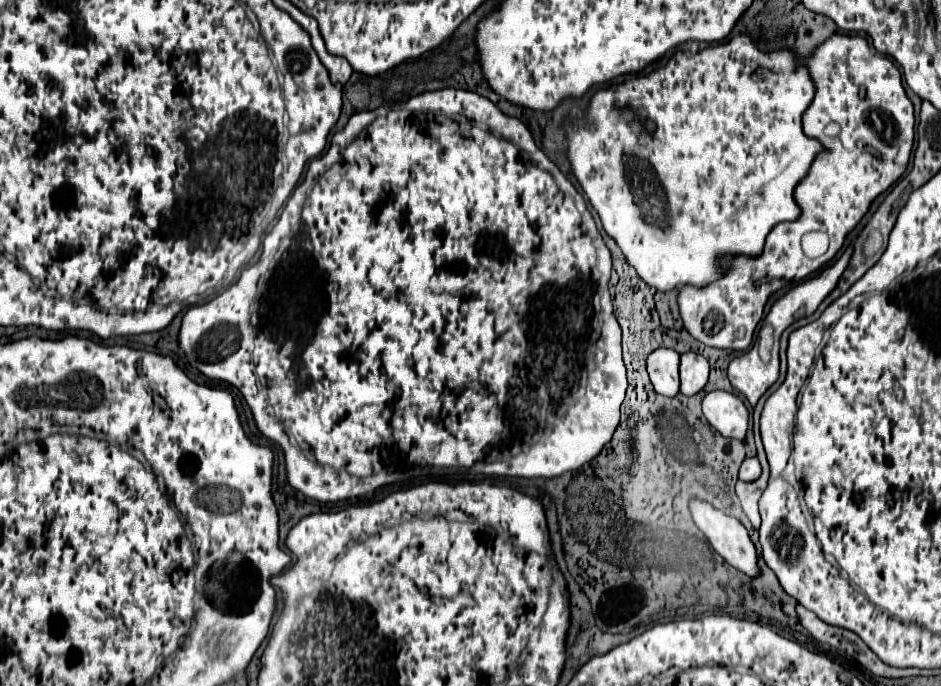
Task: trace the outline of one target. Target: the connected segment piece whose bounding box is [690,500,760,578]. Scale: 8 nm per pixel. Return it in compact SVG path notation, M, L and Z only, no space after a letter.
M692 500L690 510L696 526L704 532L710 546L730 566L734 566L750 578L760 576L756 546L750 540L748 530L738 520L724 512L718 512L710 504L702 504L700 500Z

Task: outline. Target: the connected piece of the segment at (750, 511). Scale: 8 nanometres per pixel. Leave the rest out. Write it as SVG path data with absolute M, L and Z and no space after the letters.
M760 458L760 460L762 460L764 470L762 470L762 476L758 478L758 482L750 482L750 484L746 484L746 482L738 482L738 498L740 498L740 504L742 504L746 516L750 518L750 522L752 522L752 526L754 526L756 530L760 528L758 500L760 500L762 492L766 490L766 486L768 486L768 476L770 476L768 462L766 462L764 458Z

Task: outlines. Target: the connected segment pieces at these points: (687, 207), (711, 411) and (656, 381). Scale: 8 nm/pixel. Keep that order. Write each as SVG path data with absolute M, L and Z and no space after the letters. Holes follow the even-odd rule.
M740 34L740 36L732 38L726 44L704 48L702 52L692 54L692 56L688 56L686 52L676 52L662 68L652 72L652 76L632 78L632 80L628 80L620 86L600 90L596 94L598 96L594 96L594 100L588 106L590 122L580 124L580 126L566 124L568 160L572 164L574 176L578 178L580 186L584 188L588 200L592 202L596 212L600 214L604 230L616 240L616 244L622 248L628 264L636 268L638 276L646 284L654 286L662 292L680 288L684 284L692 284L692 286L710 284L710 280L716 280L718 274L720 274L718 256L722 256L722 254L758 256L764 248L764 240L766 240L768 232L778 222L796 220L800 216L800 208L798 208L798 204L794 204L794 184L798 184L798 180L802 180L802 176L806 176L806 170L810 170L810 164L812 164L814 156L818 154L818 140L810 140L802 132L802 126L800 126L802 124L802 110L806 110L810 106L810 100L814 98L814 84L812 84L806 68L802 68L800 62L794 56L790 56L790 52L782 50L782 52L766 54L766 52L756 48L756 44L752 42L750 36ZM626 90L638 90L638 92L644 92L644 94L640 98L638 94L634 96L632 92L626 92ZM626 96L630 100L644 102L644 110L634 112L626 106L620 106L620 100L626 100Z
M710 392L702 400L702 412L712 428L724 438L744 440L748 430L748 410L744 402L730 392Z
M658 348L648 356L648 376L658 394L668 398L674 398L678 394L678 364L680 356L670 348Z

